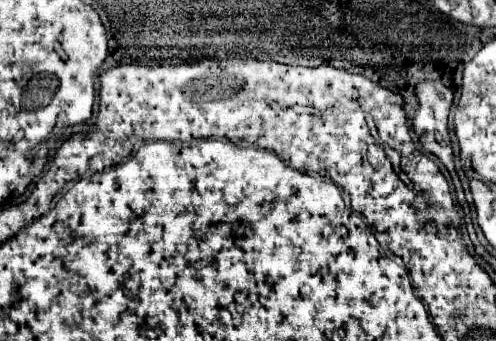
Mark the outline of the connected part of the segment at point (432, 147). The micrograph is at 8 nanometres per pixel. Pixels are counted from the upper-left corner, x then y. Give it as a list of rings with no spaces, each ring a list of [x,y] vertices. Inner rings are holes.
[[[420,81],[418,87],[416,87],[416,97],[420,101],[420,109],[416,111],[416,117],[414,117],[414,131],[420,137],[420,143],[424,145],[424,149],[440,159],[440,155],[448,153],[446,149],[452,151],[450,139],[448,139],[450,137],[450,133],[448,133],[448,113],[450,113],[450,105],[452,105],[452,99],[454,99],[454,91],[440,81]]]

